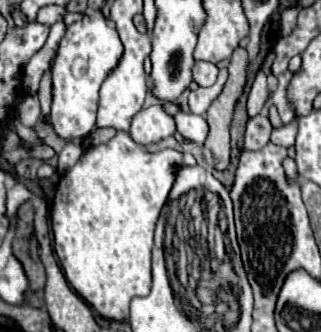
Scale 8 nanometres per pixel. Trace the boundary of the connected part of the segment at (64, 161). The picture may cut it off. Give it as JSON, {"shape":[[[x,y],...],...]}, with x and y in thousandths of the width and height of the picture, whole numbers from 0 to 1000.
{"shape":[[[206,428],[199,452],[181,464],[181,518],[199,524],[218,500],[231,500],[243,488],[243,476],[255,470],[255,440],[237,428]]]}

